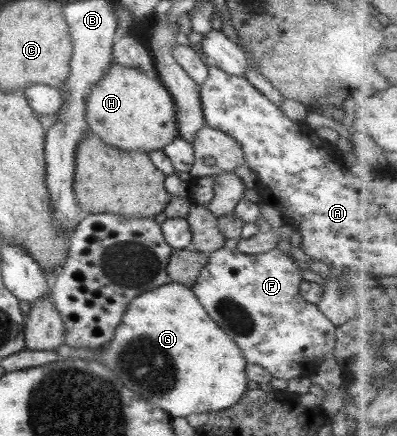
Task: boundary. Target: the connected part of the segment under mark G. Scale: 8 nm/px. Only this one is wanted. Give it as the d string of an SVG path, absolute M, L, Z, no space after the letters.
M177 282L133 298L113 336L93 358L99 358L125 388L161 408L171 419L227 409L247 391L241 351L211 320L191 289Z

